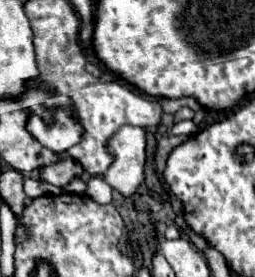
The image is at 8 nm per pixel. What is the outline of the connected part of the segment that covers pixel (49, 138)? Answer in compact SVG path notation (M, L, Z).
M59 96L47 102L47 106L59 106L59 110L55 110L55 122L51 126L45 126L41 122L41 118L31 116L27 122L27 130L47 148L55 150L55 152L63 152L67 148L71 148L73 144L79 142L83 128L77 122L77 118L73 116L73 106L69 102L67 96Z

